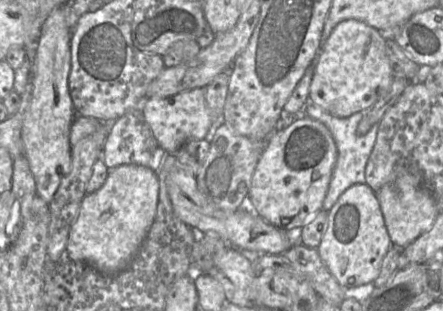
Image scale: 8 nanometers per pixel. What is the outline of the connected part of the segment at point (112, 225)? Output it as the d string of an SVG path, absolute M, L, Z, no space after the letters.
M122 164L108 168L108 176L104 184L95 192L87 193L79 208L66 246L66 255L73 261L82 261L95 267L106 275L117 274L126 269L154 222L159 198L159 179L156 171L137 164Z

